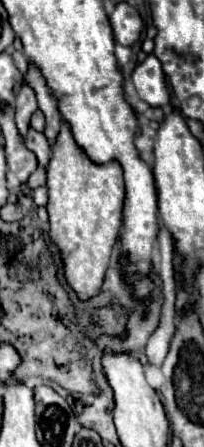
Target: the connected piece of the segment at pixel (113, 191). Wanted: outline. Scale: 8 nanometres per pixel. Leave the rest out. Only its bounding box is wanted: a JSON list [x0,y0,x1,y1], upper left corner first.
[47,123,125,301]

